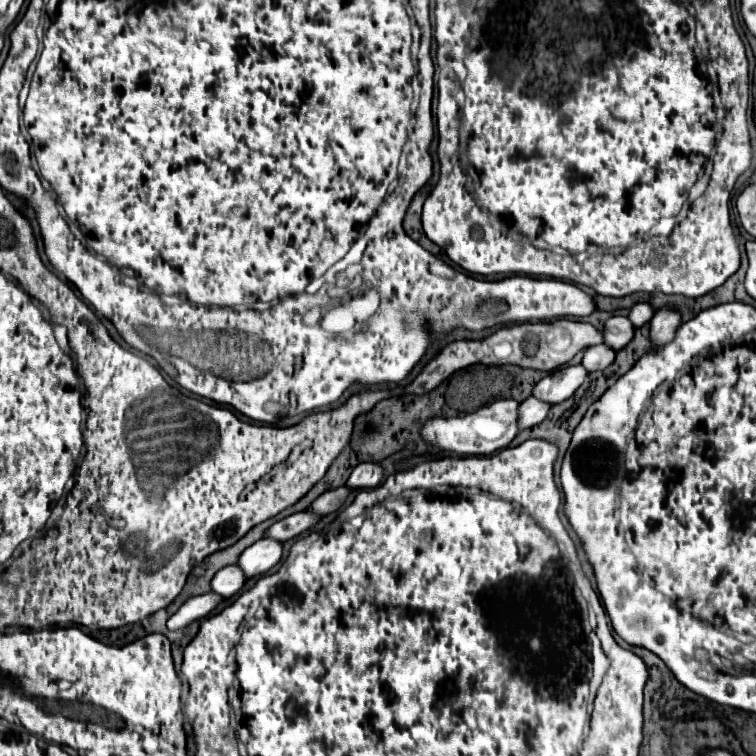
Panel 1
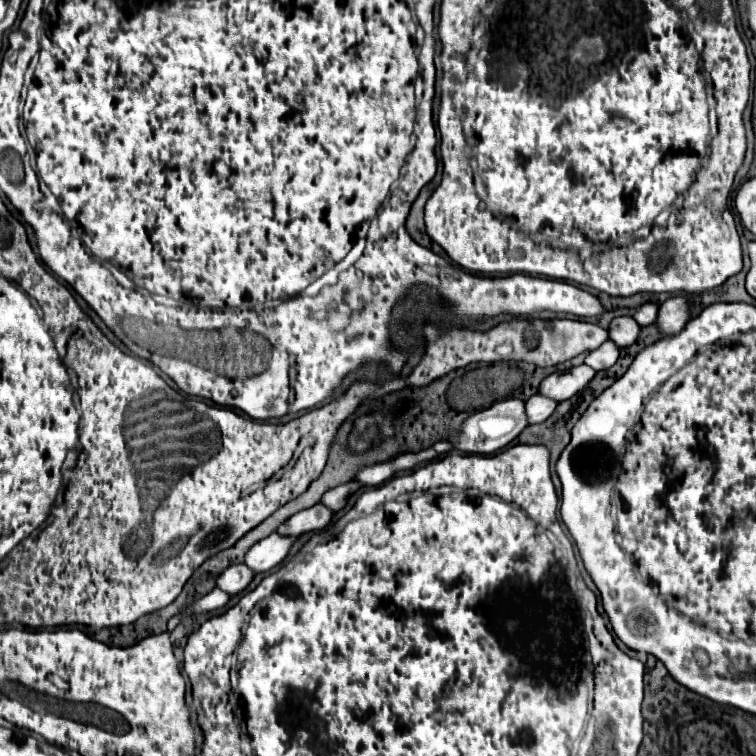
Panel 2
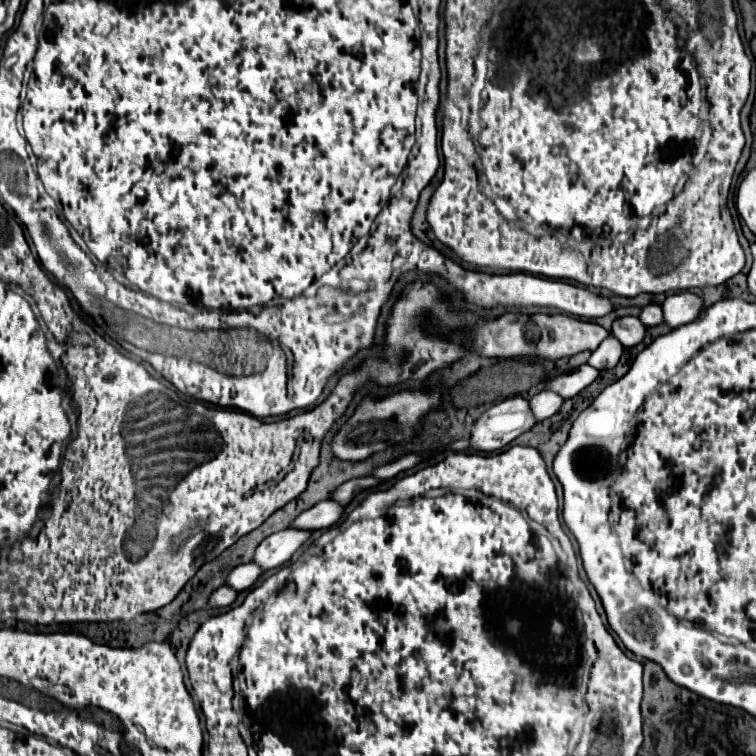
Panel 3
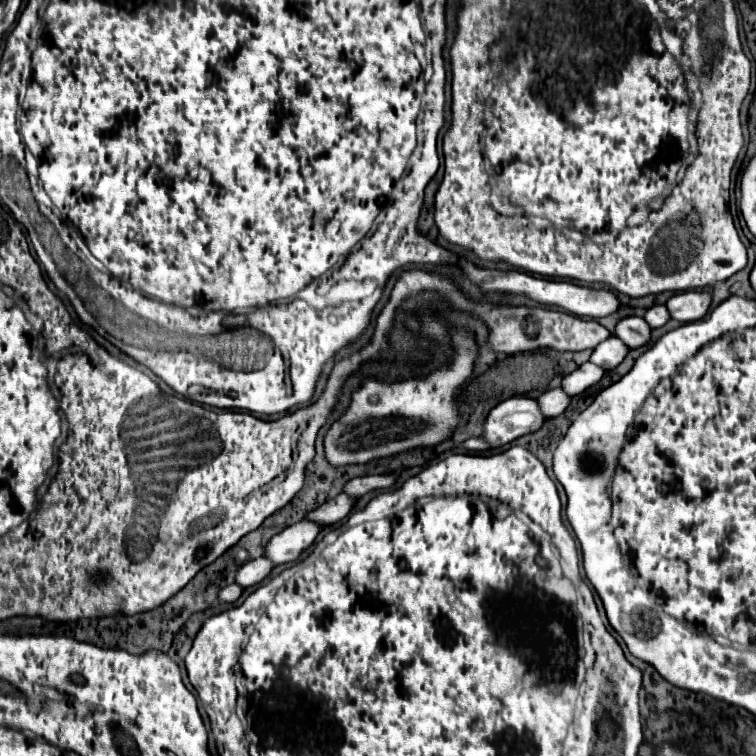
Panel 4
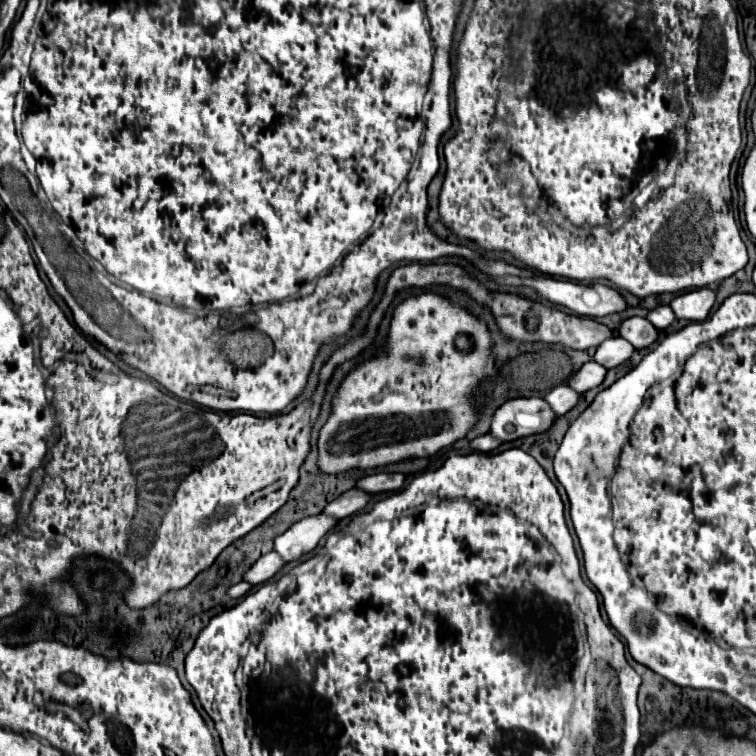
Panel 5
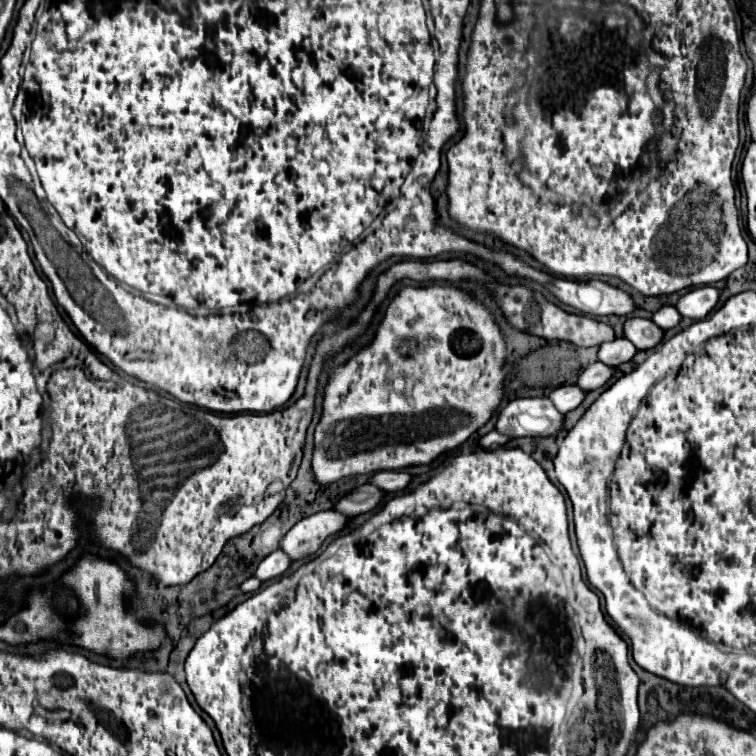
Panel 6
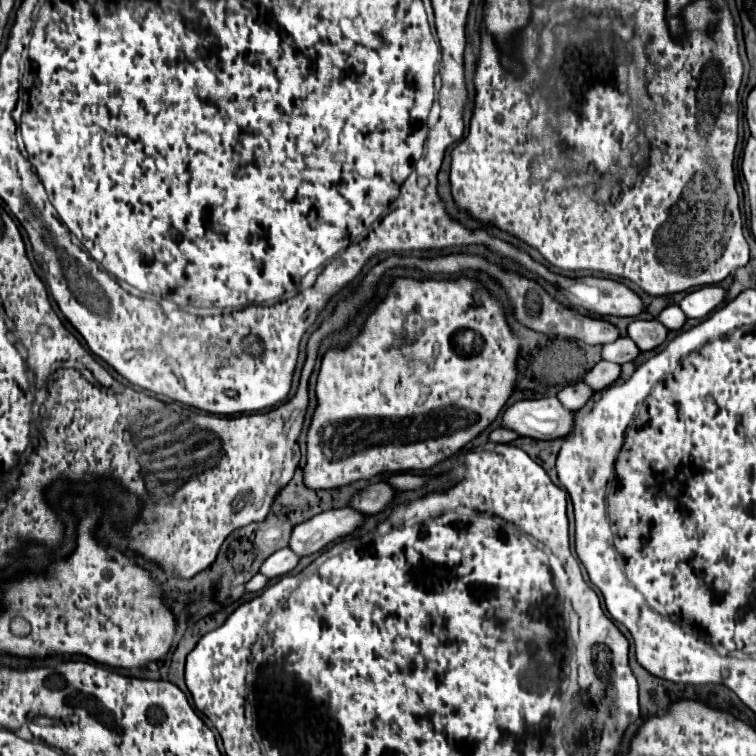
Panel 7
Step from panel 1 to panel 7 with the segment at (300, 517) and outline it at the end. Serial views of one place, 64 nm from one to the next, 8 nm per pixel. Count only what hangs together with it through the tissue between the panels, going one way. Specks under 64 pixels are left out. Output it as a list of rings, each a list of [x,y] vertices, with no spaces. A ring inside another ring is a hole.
[[[376,482],[376,484],[370,484],[366,490],[358,492],[350,500],[350,506],[364,514],[380,514],[384,508],[392,504],[394,496],[396,496],[396,490],[388,486],[388,482]]]

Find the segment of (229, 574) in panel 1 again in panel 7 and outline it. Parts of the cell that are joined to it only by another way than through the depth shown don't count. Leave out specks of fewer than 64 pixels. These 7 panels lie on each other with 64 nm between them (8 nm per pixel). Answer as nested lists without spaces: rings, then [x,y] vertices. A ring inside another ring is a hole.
[[[282,548],[282,550],[274,552],[274,554],[262,564],[260,572],[262,572],[264,576],[268,576],[268,578],[280,578],[280,576],[292,572],[292,570],[296,568],[298,560],[300,560],[298,554],[294,554],[290,548]]]

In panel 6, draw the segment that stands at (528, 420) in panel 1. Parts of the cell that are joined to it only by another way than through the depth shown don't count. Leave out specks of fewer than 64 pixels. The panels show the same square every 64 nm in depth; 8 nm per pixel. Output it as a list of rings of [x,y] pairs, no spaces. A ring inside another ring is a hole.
[[[560,386],[550,394],[552,402],[556,404],[556,408],[560,412],[564,412],[564,414],[574,410],[574,408],[578,408],[582,404],[584,396],[586,396],[586,392],[582,388],[578,388],[578,386]]]

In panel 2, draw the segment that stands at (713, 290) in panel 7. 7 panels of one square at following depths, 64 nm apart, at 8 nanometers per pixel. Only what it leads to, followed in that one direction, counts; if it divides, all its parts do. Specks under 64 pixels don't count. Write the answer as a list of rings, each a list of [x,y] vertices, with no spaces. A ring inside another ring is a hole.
[[[676,296],[676,298],[668,298],[658,312],[658,320],[656,326],[666,334],[672,336],[676,332],[682,330],[682,326],[690,320],[690,302],[684,296]]]

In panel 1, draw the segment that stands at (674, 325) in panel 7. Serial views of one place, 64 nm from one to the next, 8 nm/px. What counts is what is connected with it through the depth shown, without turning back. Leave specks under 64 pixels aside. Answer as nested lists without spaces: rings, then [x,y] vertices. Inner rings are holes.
[[[644,302],[632,306],[632,310],[630,310],[630,314],[628,314],[628,318],[632,320],[632,324],[634,324],[636,328],[648,324],[648,322],[652,320],[652,316],[654,316],[654,308],[652,308],[650,304],[644,304]]]

